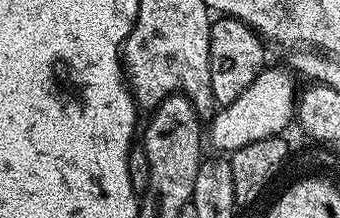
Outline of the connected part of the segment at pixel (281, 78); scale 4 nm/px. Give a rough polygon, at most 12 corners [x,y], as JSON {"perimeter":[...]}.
{"perimeter":[[265,68],[219,107],[210,140],[232,153],[281,135],[298,87]]}

